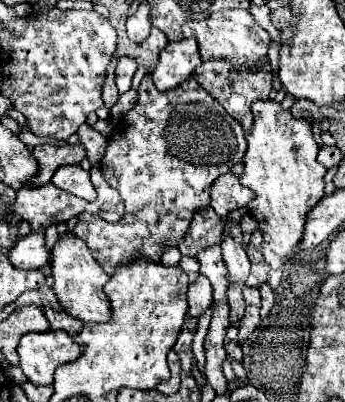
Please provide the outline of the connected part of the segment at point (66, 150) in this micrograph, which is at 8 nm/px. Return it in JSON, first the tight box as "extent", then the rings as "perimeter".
{"extent":[30,144,86,186],"perimeter":[[[42,144],[32,148],[32,154],[38,160],[38,172],[34,174],[34,178],[30,178],[32,186],[48,184],[56,168],[66,164],[80,164],[80,160],[86,156],[82,144]]]}

